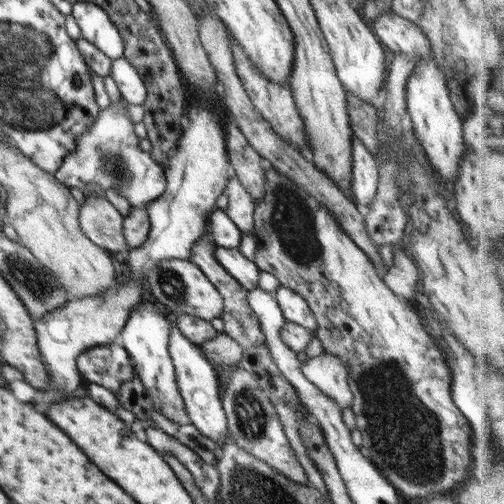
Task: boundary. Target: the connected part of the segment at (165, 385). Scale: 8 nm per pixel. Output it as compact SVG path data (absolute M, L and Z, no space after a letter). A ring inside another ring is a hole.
M142 303L136 311L130 312L126 325L122 329L123 347L129 356L134 358L133 368L145 386L146 393L154 401L155 408L168 420L182 424L182 418L186 416L187 410L180 392L178 392L176 369L168 350L171 325L165 315L166 311L163 307L152 303Z

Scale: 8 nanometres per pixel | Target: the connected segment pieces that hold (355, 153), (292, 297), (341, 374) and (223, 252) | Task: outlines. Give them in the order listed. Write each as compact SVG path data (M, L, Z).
M351 136L352 172L351 190L354 204L362 214L368 212L369 204L375 197L379 181L379 169L376 167L375 156L362 144L356 136Z
M280 286L275 293L275 301L279 304L286 321L300 325L308 332L316 331L317 323L314 313L300 294Z
M324 351L319 356L305 360L301 364L301 371L340 408L353 404L353 394L347 381L349 368L339 356Z
M215 246L214 258L244 289L250 292L258 287L260 268L254 261L247 260L238 248Z

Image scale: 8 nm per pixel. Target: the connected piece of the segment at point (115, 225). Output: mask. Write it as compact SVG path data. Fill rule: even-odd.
M94 195L81 204L79 225L95 245L124 255L129 250L123 235L124 217L108 199Z

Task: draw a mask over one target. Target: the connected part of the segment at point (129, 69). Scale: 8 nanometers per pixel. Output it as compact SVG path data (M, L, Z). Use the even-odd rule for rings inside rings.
M123 56L111 63L109 74L116 82L123 100L131 104L143 105L147 99L144 80L134 69L134 66Z

